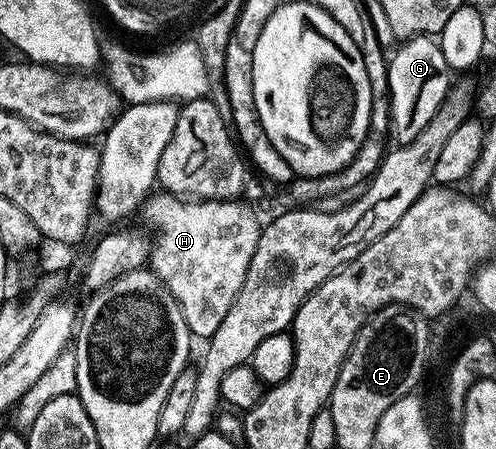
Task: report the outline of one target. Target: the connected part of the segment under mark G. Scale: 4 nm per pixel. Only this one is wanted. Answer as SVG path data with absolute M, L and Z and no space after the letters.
M416 35L413 39L406 39L400 44L401 47L394 53L393 59L388 60L387 82L389 84L389 121L391 124L392 138L397 138L398 144L410 143L415 141L415 137L419 137L419 133L423 133L423 129L427 129L427 125L431 121L431 117L435 117L435 113L439 109L439 105L443 105L445 95L451 86L451 70L447 65L446 58L443 57L443 51L436 38L427 35Z

